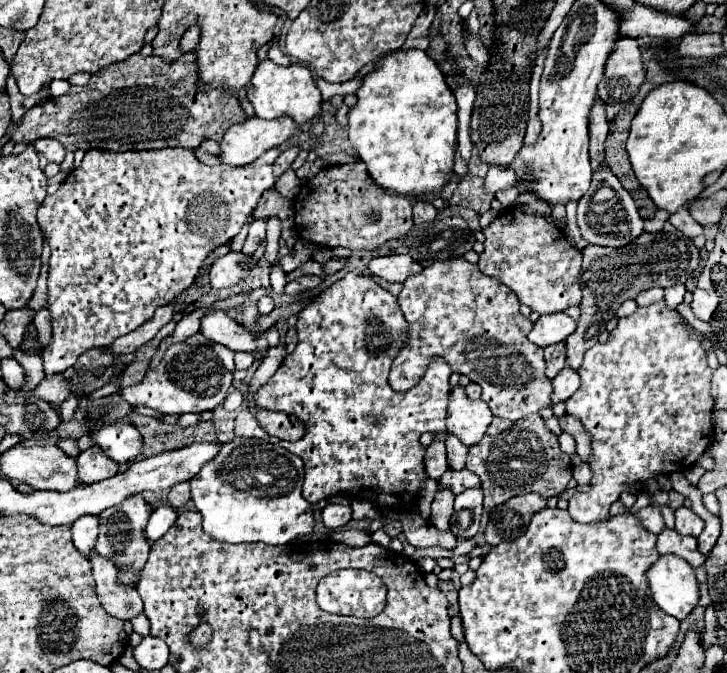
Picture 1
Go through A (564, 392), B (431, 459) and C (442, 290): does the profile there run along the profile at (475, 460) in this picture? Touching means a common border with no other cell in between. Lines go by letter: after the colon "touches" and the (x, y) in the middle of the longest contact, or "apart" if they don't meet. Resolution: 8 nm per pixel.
A: apart
B: apart
C: touches (514, 420)

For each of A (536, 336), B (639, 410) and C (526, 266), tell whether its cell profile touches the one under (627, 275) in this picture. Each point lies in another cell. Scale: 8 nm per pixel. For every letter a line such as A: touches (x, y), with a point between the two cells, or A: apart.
A: touches (573, 331)
B: touches (585, 353)
C: touches (579, 278)

